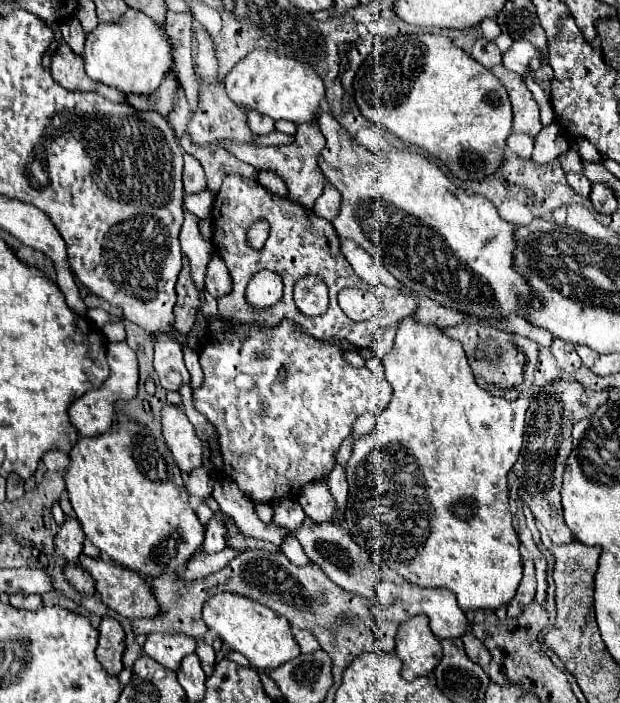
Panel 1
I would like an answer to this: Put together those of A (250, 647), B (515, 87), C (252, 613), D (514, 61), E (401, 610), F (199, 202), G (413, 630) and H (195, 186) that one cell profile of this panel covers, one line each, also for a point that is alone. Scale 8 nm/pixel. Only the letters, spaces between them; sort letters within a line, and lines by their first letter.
A C
B
D
E
F
G
H

